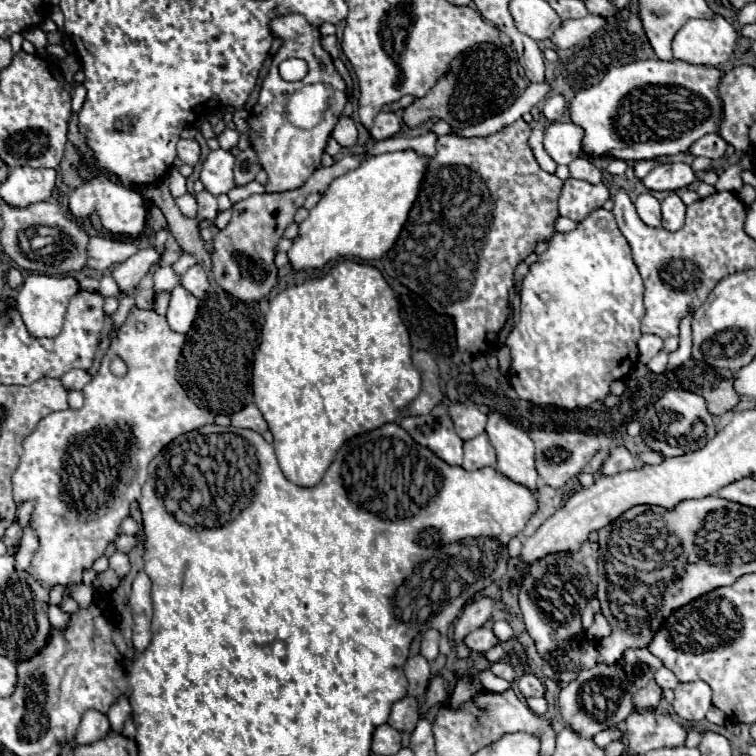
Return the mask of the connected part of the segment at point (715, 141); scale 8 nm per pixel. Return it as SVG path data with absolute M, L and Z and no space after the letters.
M706 135L702 139L698 139L690 149L688 153L694 155L694 157L708 157L708 159L720 159L724 153L726 153L726 147L728 143L718 135Z

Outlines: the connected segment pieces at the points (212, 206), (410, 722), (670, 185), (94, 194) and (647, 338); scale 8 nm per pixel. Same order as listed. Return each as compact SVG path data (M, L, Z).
M202 191L196 195L198 201L198 219L214 219L218 215L218 205L216 197L208 191Z
M404 697L392 705L388 725L398 731L414 731L416 721L420 719L420 707L414 697Z
M660 163L654 167L642 183L652 191L676 191L694 183L696 173L686 163Z
M106 175L96 177L92 181L86 181L82 187L72 191L68 201L70 201L70 211L76 217L88 217L90 213L96 211L102 225L110 233L136 237L145 227L147 213L145 213L146 203L144 203L142 195L138 195L134 189L122 189L122 185L114 185L112 181L108 181Z
M642 335L638 341L638 353L642 363L650 363L650 359L662 349L662 339L656 335Z

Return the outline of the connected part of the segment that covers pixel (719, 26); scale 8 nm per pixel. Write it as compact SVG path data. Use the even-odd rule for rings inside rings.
M720 15L714 19L690 19L672 41L674 59L690 65L720 67L732 55L736 29Z

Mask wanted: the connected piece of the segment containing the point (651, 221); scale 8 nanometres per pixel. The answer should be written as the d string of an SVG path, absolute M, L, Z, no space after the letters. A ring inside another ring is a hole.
M642 193L642 195L638 195L634 205L636 205L640 219L646 225L660 227L660 203L658 203L658 199L654 199L650 193Z

